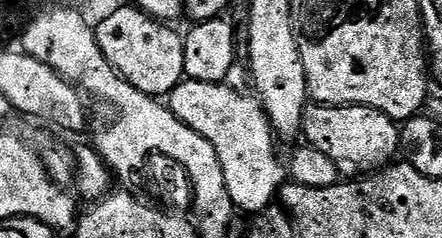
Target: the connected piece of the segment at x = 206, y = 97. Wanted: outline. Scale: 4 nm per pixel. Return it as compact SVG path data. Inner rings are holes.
M185 78L175 89L166 97L166 106L194 133L202 133L214 149L218 149L218 161L222 161L222 173L226 173L226 189L230 189L230 197L234 205L241 211L252 211L260 213L265 210L264 204L264 183L273 189L279 188L282 183L280 179L280 167L276 164L276 159L270 152L264 151L264 127L266 131L266 116L264 107L255 94L248 93L243 95L240 91L228 87L224 83L203 83Z

